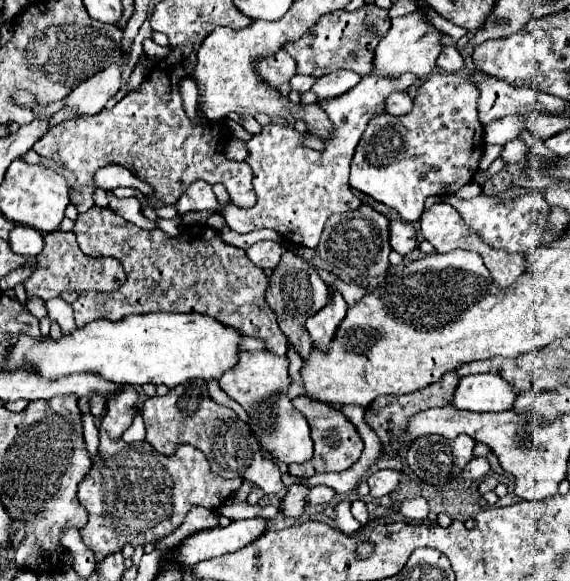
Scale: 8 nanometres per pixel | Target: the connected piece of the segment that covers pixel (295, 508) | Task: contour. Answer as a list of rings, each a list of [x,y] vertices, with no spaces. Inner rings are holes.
[[[301,483],[291,485],[287,495],[285,495],[285,499],[283,499],[281,511],[287,517],[299,517],[303,513],[303,505],[305,505],[305,493],[307,493],[305,485],[301,485]]]

